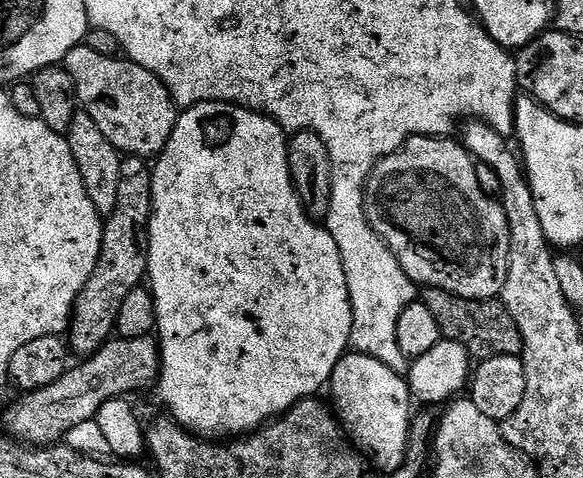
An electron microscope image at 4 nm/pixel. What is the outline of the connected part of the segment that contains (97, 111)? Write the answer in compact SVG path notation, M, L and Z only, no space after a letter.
M84 43L67 54L63 68L69 74L76 104L91 115L91 119L95 119L95 127L111 139L118 151L130 157L146 159L161 154L167 139L171 139L179 107L158 77L131 60L99 55L99 51L91 51L91 47Z

